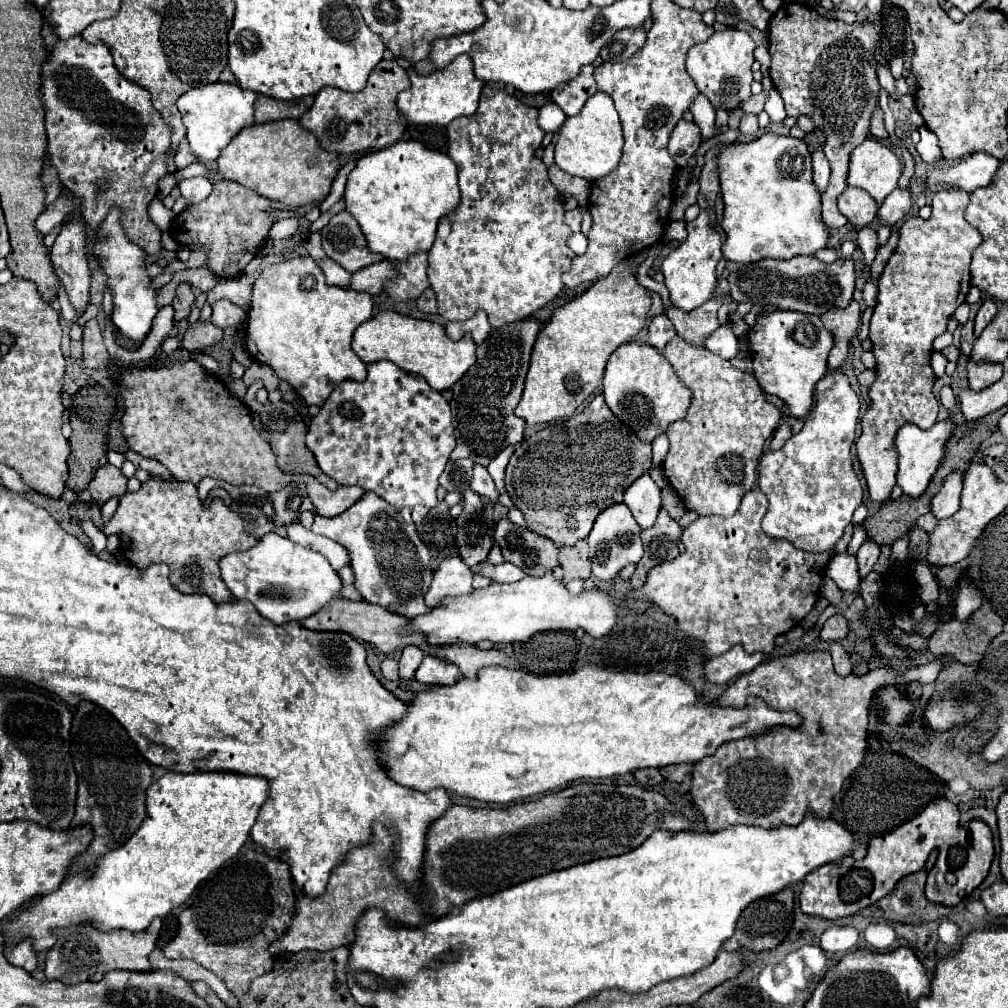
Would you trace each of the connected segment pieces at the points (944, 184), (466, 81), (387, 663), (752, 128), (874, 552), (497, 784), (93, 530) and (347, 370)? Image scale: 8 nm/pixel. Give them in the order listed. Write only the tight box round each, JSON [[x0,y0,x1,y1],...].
[[926,153,998,191],[396,55,484,127],[382,657,400,681],[740,115,758,137],[856,541,880,579],[382,665,800,803],[78,519,106,553],[246,257,372,405]]

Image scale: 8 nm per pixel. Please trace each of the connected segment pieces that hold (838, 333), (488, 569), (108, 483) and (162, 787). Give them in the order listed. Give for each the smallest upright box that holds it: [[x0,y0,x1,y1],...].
[[820,301,860,369],[472,561,522,583],[78,465,128,503],[4,771,270,951]]

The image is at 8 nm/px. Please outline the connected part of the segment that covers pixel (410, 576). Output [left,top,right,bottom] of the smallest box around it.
[312,491,432,617]

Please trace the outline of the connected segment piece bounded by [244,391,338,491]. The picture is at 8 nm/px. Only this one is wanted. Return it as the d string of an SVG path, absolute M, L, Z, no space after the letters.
M248 391L244 401L252 407L254 413L258 413L262 417L262 423L264 423L264 431L270 433L270 445L272 445L272 451L276 455L276 461L278 461L278 467L282 467L282 471L286 473L308 473L312 477L316 477L322 485L326 485L328 489L336 489L338 483L334 479L330 479L328 475L322 473L322 469L318 467L312 451L306 447L304 443L304 435L306 435L306 425L302 421L302 417L296 413L296 409L286 403L286 401L278 401L278 403L258 403L256 397L254 397L254 391Z

